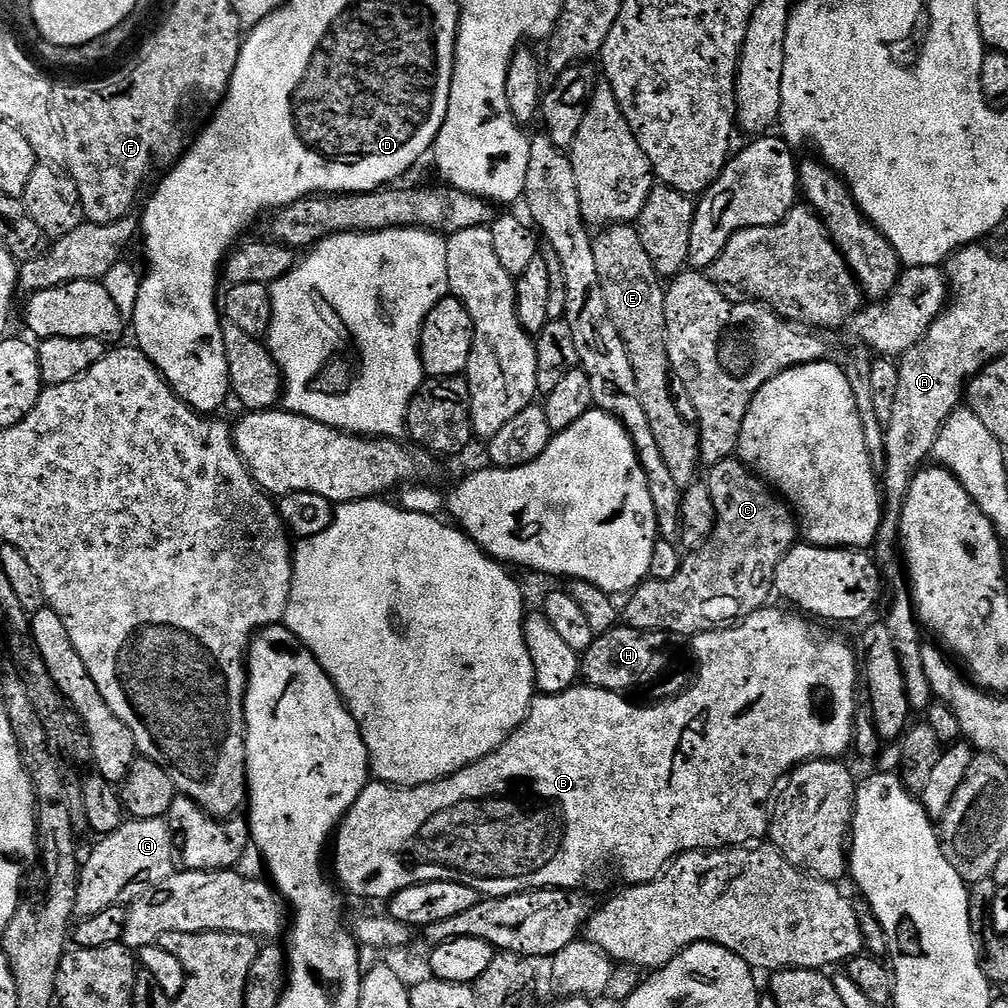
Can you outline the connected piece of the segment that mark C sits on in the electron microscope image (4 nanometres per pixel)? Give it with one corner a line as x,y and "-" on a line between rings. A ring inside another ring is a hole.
729,458
713,464
707,469
707,472
708,477
706,477
706,483
710,490
710,498
714,498
714,510
716,511
716,525
712,527
712,535
699,548
689,551
681,559
680,569
674,578
670,578
669,580
653,580
649,578
637,586
635,592
627,597
628,605
623,605
622,608
622,620
627,627
637,628
643,632
667,632
669,634
675,634
677,632
680,636
691,638
697,632
715,632
718,628
726,628
745,620
747,616
754,614
759,608
765,607
771,601
768,599
774,596
778,566
782,562
782,558
792,549
798,540
798,521
791,507
765,481
761,480
753,469
749,468
747,464
741,462
739,459

